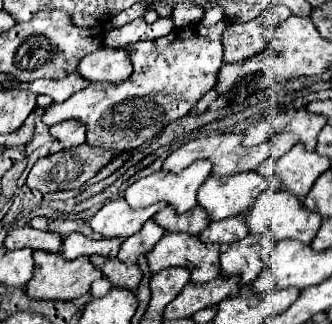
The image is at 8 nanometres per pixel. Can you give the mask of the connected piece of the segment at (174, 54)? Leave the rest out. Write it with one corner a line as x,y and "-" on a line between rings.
226,16
220,22
216,22
214,26
204,26
202,22
192,24
186,30
180,32
170,32
168,36
156,38
156,40
148,40
148,42
136,42
130,44
130,58
132,59
132,74
130,78
120,84
120,86
112,86
112,84
90,84
88,88
76,92
74,96
70,96
68,100
60,102
60,104
52,104
50,108
44,110
42,114
42,122
46,126
64,122
64,120
80,120
82,124
86,124
86,144
88,146
100,146
104,150
110,152
118,152
118,154
128,154
138,150
142,144
150,142
154,136
158,136
162,132
162,128
166,128
170,122
186,116
196,102
216,84
216,76
218,70
222,66
222,32
226,30
226,26
234,24
236,18

